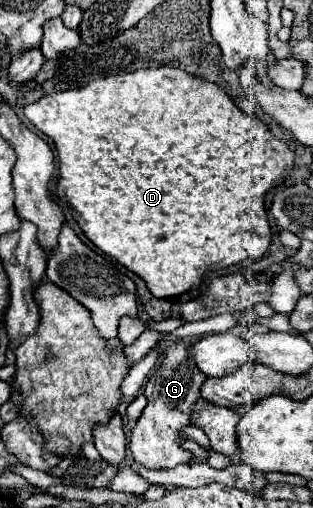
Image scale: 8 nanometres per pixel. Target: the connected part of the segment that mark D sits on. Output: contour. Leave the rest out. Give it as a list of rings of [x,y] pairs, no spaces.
[[[158,67],[158,69],[138,69],[128,75],[110,75],[104,79],[96,79],[80,89],[70,89],[62,93],[44,95],[40,101],[30,103],[24,107],[26,119],[38,127],[44,135],[48,135],[58,151],[58,181],[56,193],[58,198],[72,207],[72,215],[84,235],[106,255],[114,257],[118,263],[122,263],[126,269],[136,273],[140,279],[144,279],[146,287],[154,297],[178,297],[202,283],[202,275],[212,269],[224,269],[234,263],[240,263],[244,259],[260,259],[272,239],[272,231],[268,225],[266,209],[264,209],[264,195],[268,189],[280,185],[280,181],[290,173],[294,163],[294,153],[288,149],[288,145],[280,139],[276,139],[268,127],[254,115],[244,113],[218,85],[206,83],[202,79],[196,79],[194,75],[174,69],[174,67]]]

